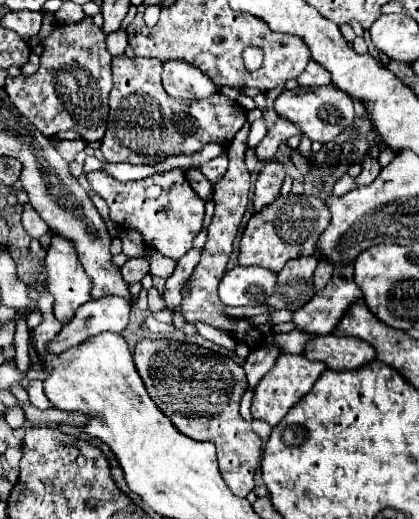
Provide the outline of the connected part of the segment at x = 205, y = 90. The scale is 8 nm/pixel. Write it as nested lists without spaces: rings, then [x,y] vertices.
[[[185,61],[163,63],[163,87],[171,97],[177,99],[207,99],[217,93],[217,85],[209,81],[199,69]]]

